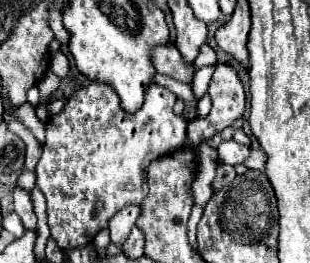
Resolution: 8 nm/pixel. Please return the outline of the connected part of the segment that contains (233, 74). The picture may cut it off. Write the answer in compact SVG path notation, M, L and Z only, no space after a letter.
M217 63L213 73L209 95L213 101L211 113L205 119L195 119L187 127L187 139L197 147L215 133L231 127L245 111L245 91L237 71L227 63Z

